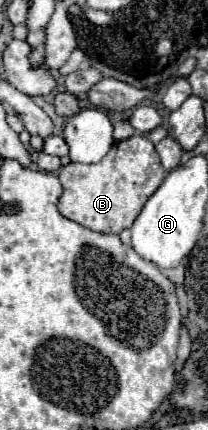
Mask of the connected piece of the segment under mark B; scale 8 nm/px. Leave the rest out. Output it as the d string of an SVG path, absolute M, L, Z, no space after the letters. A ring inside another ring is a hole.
M134 133L132 137L114 143L100 163L70 163L58 169L58 179L64 189L58 201L58 211L66 219L72 219L92 231L118 233L134 223L146 199L160 187L164 177L166 171L154 145L148 141L148 137Z

